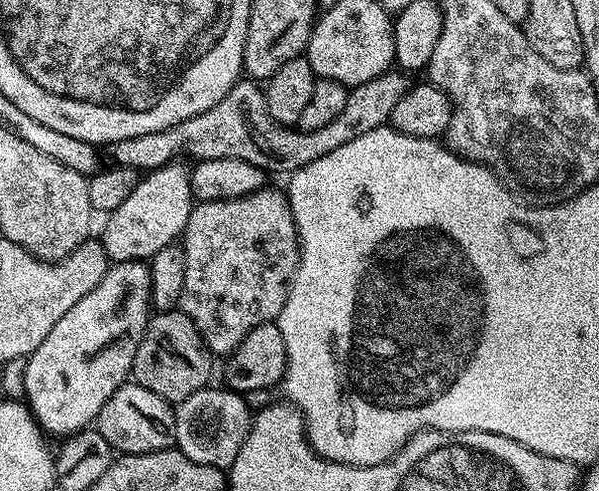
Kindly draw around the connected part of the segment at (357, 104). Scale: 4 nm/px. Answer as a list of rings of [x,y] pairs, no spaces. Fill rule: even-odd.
[[[390,70],[371,78],[371,82],[349,89],[347,106],[343,106],[343,110],[339,110],[337,117],[327,122],[327,126],[315,132],[303,132],[293,126],[278,124],[265,109],[262,89],[253,82],[238,82],[222,100],[211,106],[211,110],[203,110],[203,114],[195,114],[195,118],[187,122],[179,122],[155,134],[139,134],[139,138],[116,141],[116,163],[147,173],[155,168],[164,168],[180,152],[189,151],[194,161],[239,158],[239,162],[251,162],[251,166],[262,168],[267,174],[292,174],[315,162],[315,158],[323,158],[323,154],[339,150],[343,142],[351,142],[351,138],[367,134],[367,130],[386,127],[395,102],[399,102],[399,98],[403,98],[411,87],[411,80],[403,73],[401,70]]]

